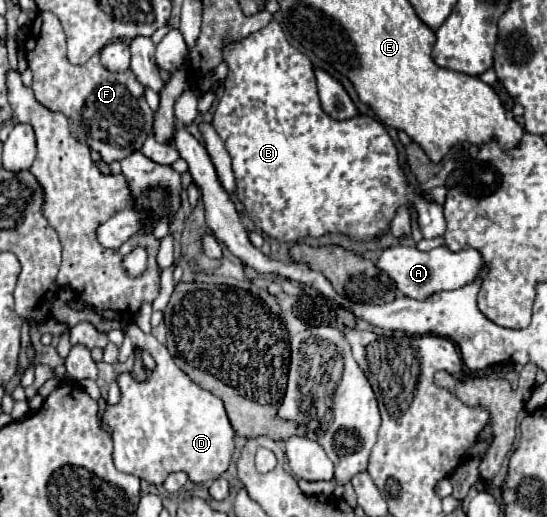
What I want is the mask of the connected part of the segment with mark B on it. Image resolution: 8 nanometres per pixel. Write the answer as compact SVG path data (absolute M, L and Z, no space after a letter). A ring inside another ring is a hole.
M272 19L264 29L228 45L224 61L230 73L212 125L232 157L236 195L258 229L284 243L294 243L302 237L322 237L326 233L342 233L354 241L372 241L390 231L398 207L406 205L408 209L416 209L416 221L424 239L444 235L444 207L426 193L416 193L408 183L398 149L384 125L374 117L362 115L334 121L322 111L312 61L288 43L278 21Z

